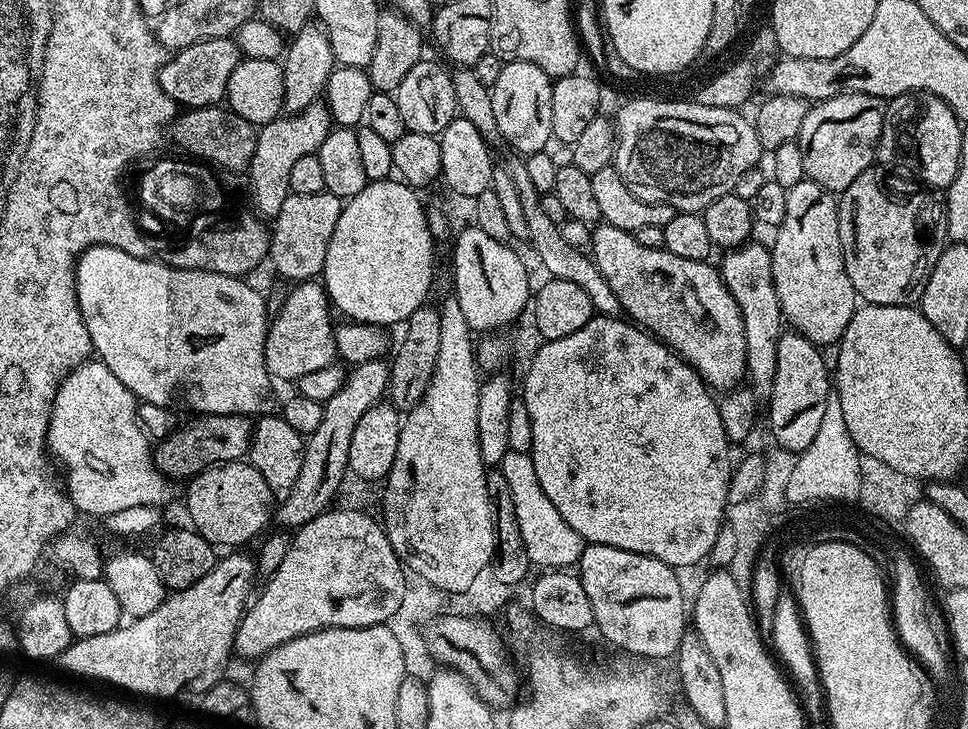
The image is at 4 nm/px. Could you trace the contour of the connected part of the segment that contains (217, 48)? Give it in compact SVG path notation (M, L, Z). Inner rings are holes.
M235 39L203 40L194 46L186 46L175 53L160 67L160 85L177 106L189 108L210 108L225 99L230 74L234 74L242 59Z

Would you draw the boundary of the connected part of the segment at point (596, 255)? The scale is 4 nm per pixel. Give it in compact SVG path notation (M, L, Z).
M600 222L592 228L590 259L598 266L602 278L610 282L610 290L618 298L621 309L639 327L655 336L661 344L667 344L677 356L682 357L701 376L709 389L731 390L745 379L746 330L742 330L742 312L734 296L721 276L721 269L708 260L678 258L662 248L638 246L635 235L626 230Z

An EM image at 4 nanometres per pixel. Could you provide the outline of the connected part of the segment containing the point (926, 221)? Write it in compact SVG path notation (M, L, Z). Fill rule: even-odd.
M875 167L867 168L838 196L838 234L844 251L846 274L850 274L850 282L863 303L916 306L922 298L922 290L926 290L930 270L934 270L934 262L938 262L948 240L946 204L941 197L940 200L936 197L939 195L935 191L919 183L903 184L896 176L876 171Z

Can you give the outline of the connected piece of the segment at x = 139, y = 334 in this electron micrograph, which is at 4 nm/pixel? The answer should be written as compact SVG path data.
M94 246L88 248L83 254L80 255L80 259L76 262L76 293L78 294L78 306L82 310L82 318L86 322L86 330L90 334L92 339L93 349L98 353L99 359L104 361L106 366L110 366L110 370L114 370L114 378L118 378L118 382L122 382L122 386L126 386L136 396L137 401L145 404L153 404L154 406L166 406L173 410L181 410L185 408L186 411L192 412L188 414L203 414L206 416L221 416L222 414L230 414L231 416L247 416L251 417L252 412L259 413L264 403L268 400L268 387L274 384L274 380L269 376L266 368L266 362L264 361L264 343L266 342L267 332L270 323L270 312L264 309L264 300L255 292L254 289L248 285L247 279L238 276L227 276L226 274L214 274L213 272L199 272L198 270L182 270L181 268L173 268L171 263L164 262L159 264L156 258L145 258L143 256L135 256L134 254L126 254L126 250L118 250L117 248L111 248L110 246Z

